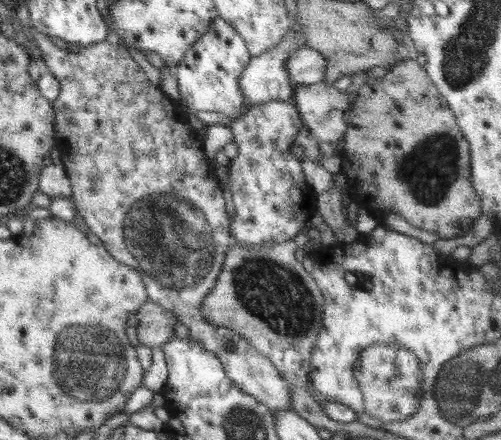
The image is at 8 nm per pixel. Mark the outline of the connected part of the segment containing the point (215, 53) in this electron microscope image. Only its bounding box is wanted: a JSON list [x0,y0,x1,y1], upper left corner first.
[174,16,252,120]

